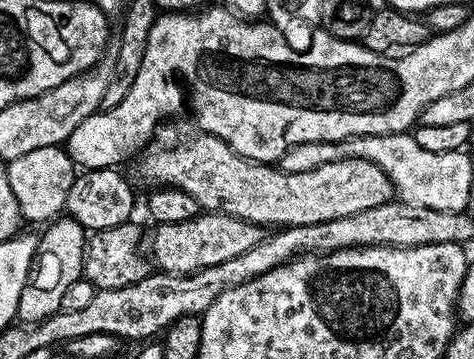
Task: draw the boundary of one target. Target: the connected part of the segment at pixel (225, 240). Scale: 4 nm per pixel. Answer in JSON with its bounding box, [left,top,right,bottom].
[147,211,267,274]

